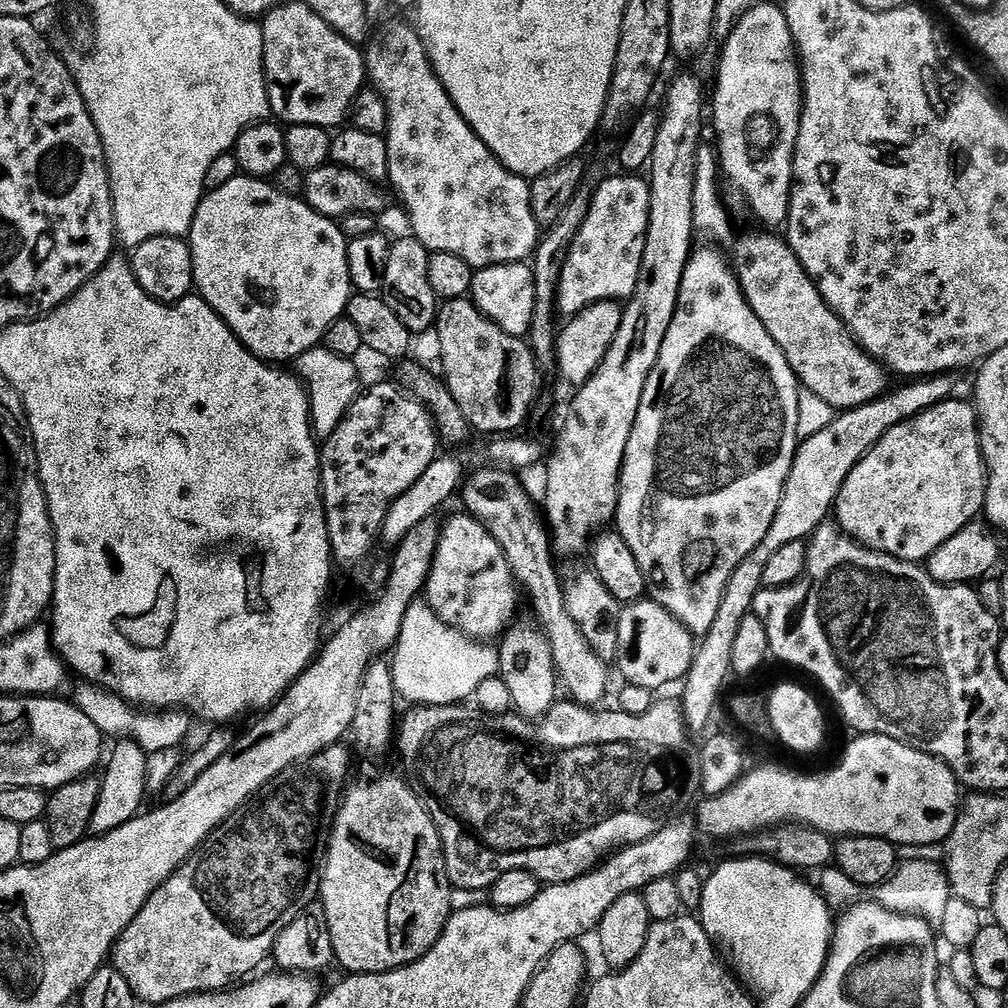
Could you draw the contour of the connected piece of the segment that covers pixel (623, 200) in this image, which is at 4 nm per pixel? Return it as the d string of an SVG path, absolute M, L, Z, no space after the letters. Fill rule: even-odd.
M632 174L609 175L603 180L600 188L594 193L592 205L586 215L585 224L577 234L575 242L568 250L568 259L561 270L560 289L558 295L559 311L565 312L565 317L571 318L584 308L597 304L603 300L624 302L631 297L636 289L636 283L640 277L640 263L646 246L646 228L642 223L642 216L632 212L628 216L628 204L640 204L646 206L652 201L652 190L647 183L644 184Z

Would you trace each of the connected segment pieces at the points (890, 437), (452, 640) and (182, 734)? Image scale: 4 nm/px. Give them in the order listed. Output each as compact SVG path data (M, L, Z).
M949 398L943 400L941 404L936 404L934 407L925 410L925 412L919 412L914 418L910 418L906 422L902 422L898 426L891 428L861 458L854 466L854 470L850 470L850 474L846 478L846 482L842 486L842 490L838 494L834 505L834 520L836 516L837 522L840 523L836 524L841 533L856 541L857 544L863 546L865 549L875 553L884 553L905 562L924 562L927 561L929 556L934 554L934 550L938 550L938 546L942 546L947 540L954 538L954 534L958 534L967 524L973 523L979 517L976 515L981 515L986 495L986 469L984 467L984 455L980 453L980 429L976 418L976 409L969 401L967 404L964 400L956 399Z
M426 602L412 604L403 619L399 638L394 642L394 656L390 658L397 695L412 706L452 705L469 701L478 686L499 673L499 652L482 644L485 643L446 627Z
M87 682L81 683L81 688L77 690L74 703L78 710L82 710L82 714L86 714L86 718L90 718L90 722L94 722L94 726L98 726L98 730L108 738L127 738L133 740L141 750L146 753L157 752L158 750L170 750L171 748L180 748L183 740L187 738L188 731L194 723L193 717L184 710L145 710L143 707L137 706L127 700L123 700L121 696L115 696L113 692L107 688L102 688Z

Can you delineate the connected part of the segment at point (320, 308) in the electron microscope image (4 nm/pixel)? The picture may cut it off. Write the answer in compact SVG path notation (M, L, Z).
M239 174L232 181L226 182L220 189L209 191L201 200L196 217L192 223L190 233L190 247L192 249L192 278L199 295L204 297L209 306L225 320L229 328L236 333L241 344L265 362L280 362L276 360L288 360L295 362L303 352L317 347L323 341L324 336L330 330L335 320L341 319L348 311L348 302L354 295L352 279L350 278L350 266L348 265L348 241L349 237L339 228L337 221L330 216L323 216L321 212L315 212L308 201L298 196L282 194L275 183L264 178L253 178Z

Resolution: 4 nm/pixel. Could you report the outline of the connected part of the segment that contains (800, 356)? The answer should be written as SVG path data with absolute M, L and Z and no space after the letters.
M772 230L760 231L764 232L748 232L745 236L735 237L736 249L733 250L732 256L730 252L730 263L736 279L740 282L746 302L754 310L754 314L758 314L758 322L766 326L770 338L774 338L786 362L790 362L797 380L811 395L822 398L822 402L830 402L830 406L837 410L857 408L885 395L889 385L887 386L888 380L884 377L885 369L880 361L872 359L860 347L856 337L848 331L848 327L840 319L840 315L824 301L824 295L816 287L816 281L808 277L808 271L802 266L802 262L798 262L787 239L783 235L775 236L772 233L775 231Z

